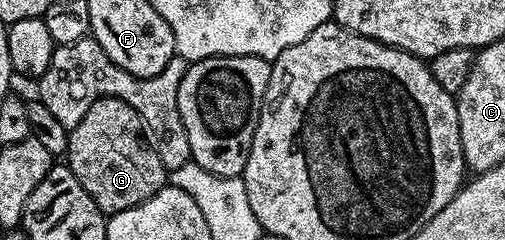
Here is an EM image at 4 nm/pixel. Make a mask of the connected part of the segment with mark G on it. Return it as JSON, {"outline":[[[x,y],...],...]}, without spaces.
{"outline":[[[116,97],[97,99],[97,103],[85,111],[85,119],[70,129],[65,161],[104,215],[145,203],[169,181],[168,170],[164,169],[157,151],[145,136],[143,120],[129,103]]]}

